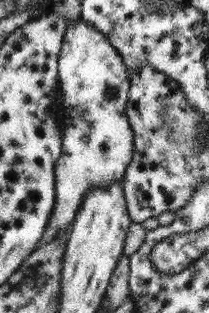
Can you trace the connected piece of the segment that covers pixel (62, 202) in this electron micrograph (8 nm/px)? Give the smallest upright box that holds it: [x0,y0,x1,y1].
[39,21,133,246]

